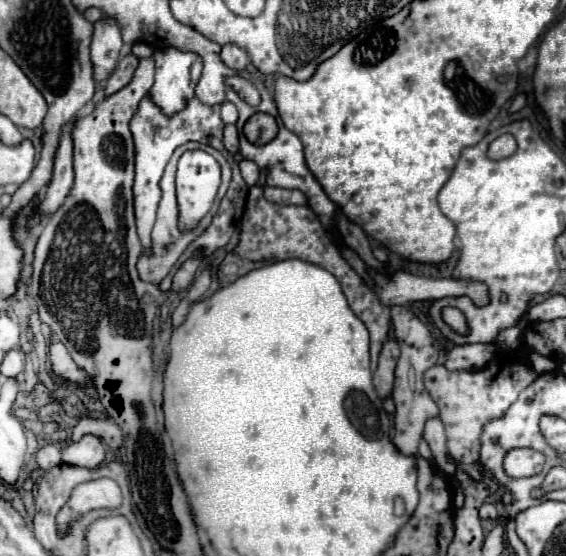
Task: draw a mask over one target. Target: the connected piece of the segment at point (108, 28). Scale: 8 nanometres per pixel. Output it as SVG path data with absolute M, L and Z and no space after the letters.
M103 18L93 24L93 40L91 40L91 60L95 66L95 80L105 80L109 72L115 68L119 50L123 46L121 30L115 18Z

